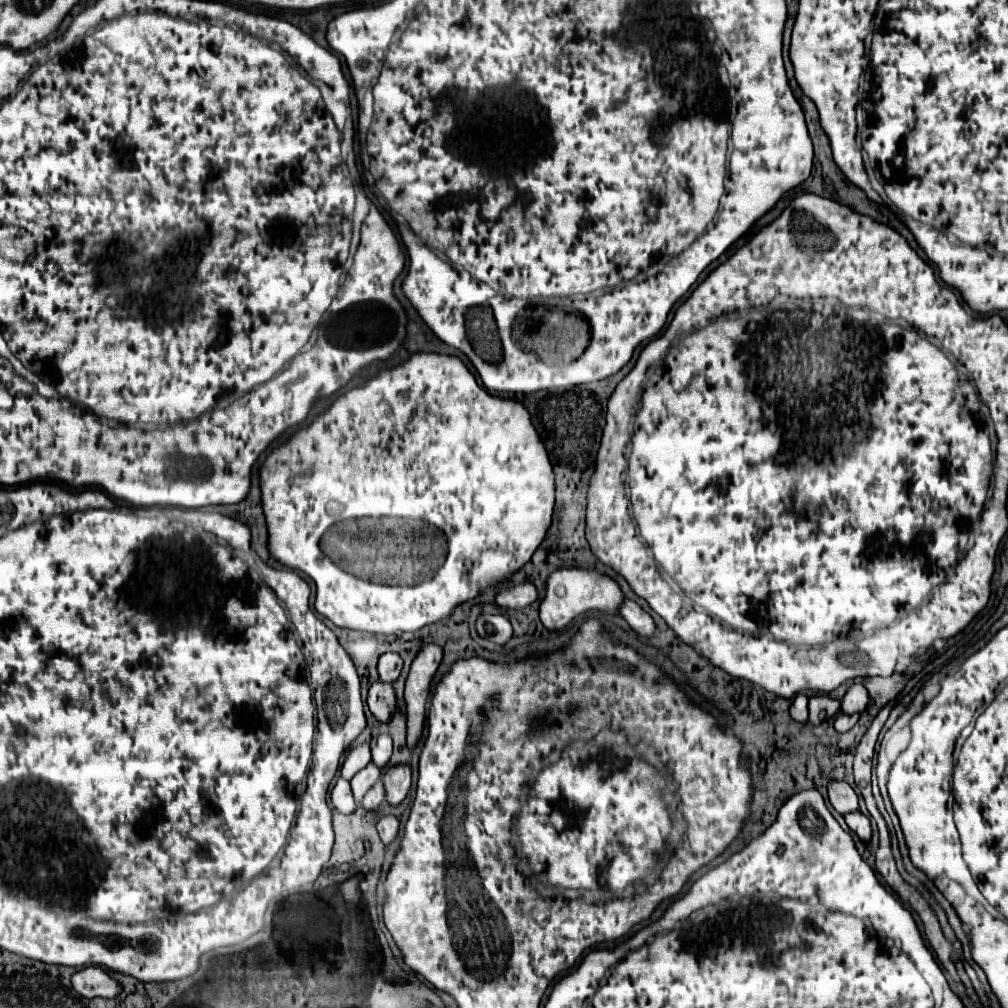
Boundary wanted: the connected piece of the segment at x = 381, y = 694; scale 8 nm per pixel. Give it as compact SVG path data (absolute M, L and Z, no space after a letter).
M375 681L369 687L369 695L367 695L367 707L369 711L383 723L391 721L393 713L395 713L395 687L393 683L385 683L385 681Z

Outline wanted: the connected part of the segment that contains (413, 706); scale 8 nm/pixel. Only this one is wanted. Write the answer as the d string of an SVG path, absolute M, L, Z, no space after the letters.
M425 645L411 663L411 671L405 683L407 701L407 745L413 747L421 735L425 721L425 701L429 693L431 679L441 663L443 649L439 645Z

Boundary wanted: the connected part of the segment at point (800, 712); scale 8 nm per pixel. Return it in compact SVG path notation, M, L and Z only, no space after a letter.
M799 693L795 695L793 703L791 703L791 717L795 721L807 721L807 695L805 693Z

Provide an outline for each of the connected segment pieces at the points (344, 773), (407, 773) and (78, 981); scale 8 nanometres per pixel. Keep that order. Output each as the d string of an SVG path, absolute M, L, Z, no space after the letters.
M359 743L355 745L347 755L345 755L345 761L341 765L341 777L345 779L351 779L357 771L361 771L367 763L371 761L371 747L369 743Z
M399 763L389 767L389 771L383 777L383 785L387 791L387 801L391 805L401 803L411 787L411 767L409 763Z
M87 967L79 973L75 973L71 977L71 981L73 981L73 989L79 995L89 997L89 999L93 999L93 997L113 999L123 991L123 985L99 967Z

